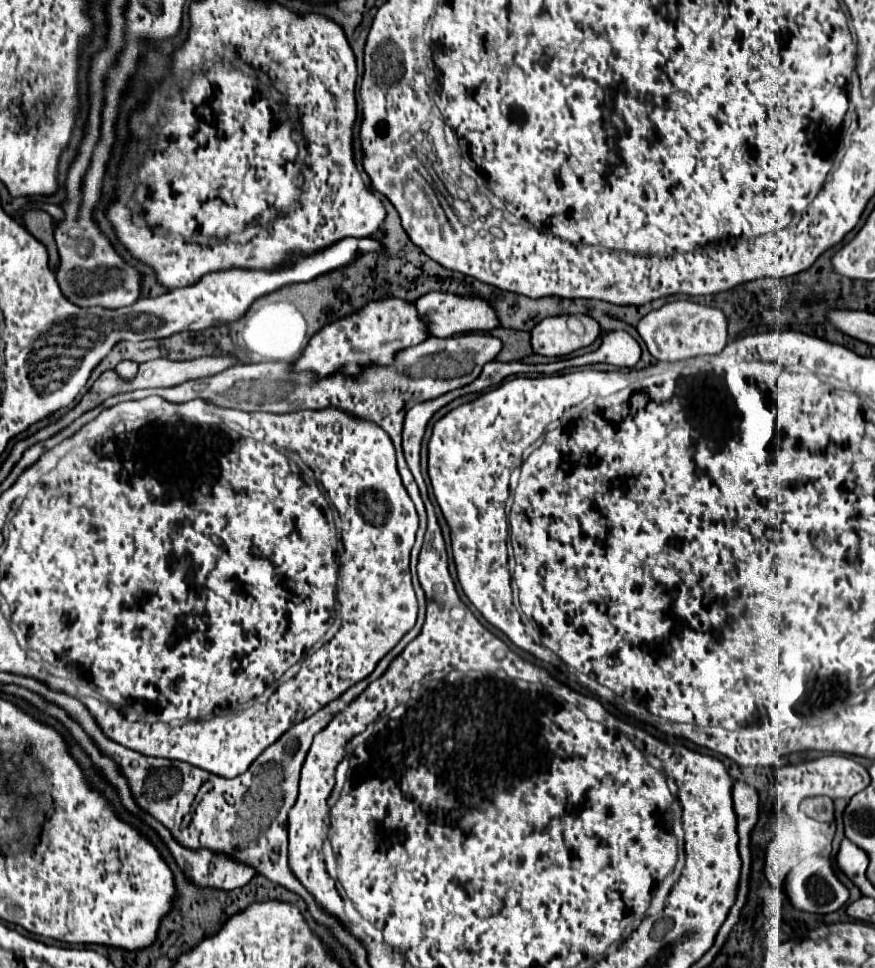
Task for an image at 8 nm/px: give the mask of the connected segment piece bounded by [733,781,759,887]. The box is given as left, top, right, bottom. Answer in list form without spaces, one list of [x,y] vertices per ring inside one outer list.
[[[737,781],[735,783],[735,813],[737,813],[737,835],[739,835],[739,853],[745,857],[749,855],[749,859],[741,859],[741,873],[743,873],[743,881],[745,887],[749,887],[749,871],[751,871],[751,851],[749,851],[749,833],[757,823],[757,815],[759,815],[759,799],[757,799],[757,791],[743,783]]]

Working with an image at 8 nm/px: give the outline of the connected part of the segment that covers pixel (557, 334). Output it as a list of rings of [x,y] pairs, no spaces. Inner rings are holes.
[[[557,315],[543,319],[531,331],[533,351],[545,357],[561,357],[581,347],[589,347],[601,333],[599,323],[589,315],[575,315],[573,327],[569,327],[569,315]]]

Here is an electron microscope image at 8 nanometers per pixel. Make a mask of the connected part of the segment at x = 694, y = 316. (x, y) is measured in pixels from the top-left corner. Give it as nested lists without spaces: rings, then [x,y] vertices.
[[[687,299],[665,303],[661,309],[647,313],[639,323],[637,331],[645,341],[649,353],[657,361],[679,361],[697,355],[715,355],[727,345],[727,319],[725,315],[709,305],[699,305]]]

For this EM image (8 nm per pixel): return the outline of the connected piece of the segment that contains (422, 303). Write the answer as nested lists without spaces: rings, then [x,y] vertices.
[[[427,293],[415,301],[417,311],[423,319],[429,321],[433,337],[451,337],[457,333],[469,331],[491,331],[499,327],[495,309],[477,295],[451,295],[451,293]]]

